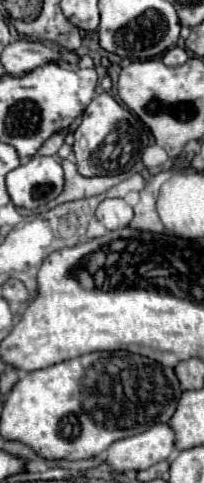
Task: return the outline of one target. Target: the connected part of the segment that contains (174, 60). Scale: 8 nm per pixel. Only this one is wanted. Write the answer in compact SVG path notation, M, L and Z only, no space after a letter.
M180 46L168 48L168 50L164 52L164 56L162 56L162 62L164 62L166 66L180 66L180 64L184 64L186 60L188 60L188 52L186 52L184 48L180 48Z

